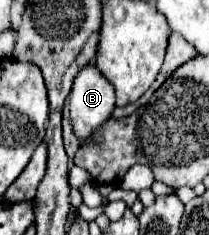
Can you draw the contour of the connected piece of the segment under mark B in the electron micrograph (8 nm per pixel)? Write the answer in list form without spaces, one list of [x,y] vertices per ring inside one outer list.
[[[88,64],[76,78],[70,92],[70,118],[80,142],[90,140],[94,128],[104,124],[114,110],[114,86],[102,72]]]

